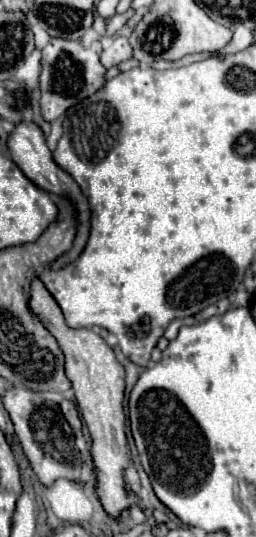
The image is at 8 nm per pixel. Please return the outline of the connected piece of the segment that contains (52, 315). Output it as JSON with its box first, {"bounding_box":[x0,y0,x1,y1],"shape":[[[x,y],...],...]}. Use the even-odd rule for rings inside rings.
{"bounding_box":[30,276,138,516],"shape":[[[36,276],[30,284],[30,310],[40,318],[40,322],[48,328],[48,332],[58,340],[64,356],[66,356],[66,376],[72,382],[76,392],[78,410],[92,434],[92,456],[98,472],[98,496],[104,504],[104,510],[110,516],[118,516],[124,508],[130,508],[138,498],[126,492],[122,470],[128,466],[126,458],[126,434],[124,434],[124,366],[118,364],[112,348],[94,334],[90,328],[68,328],[64,322],[64,314],[54,300],[54,296],[46,290],[42,280]]]}

